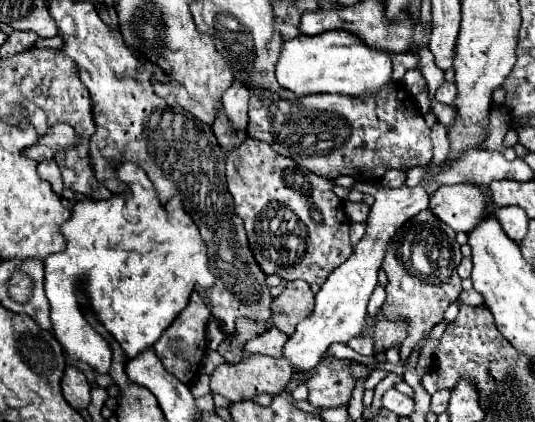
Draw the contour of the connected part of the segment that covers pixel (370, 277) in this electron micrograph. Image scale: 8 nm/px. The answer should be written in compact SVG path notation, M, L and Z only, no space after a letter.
M356 182L350 188L335 184L333 191L340 200L345 201L348 199L349 192L354 188L360 192L370 192L374 196L374 204L372 204L372 210L370 210L370 216L366 222L366 234L354 246L352 256L342 266L338 266L328 276L328 280L322 284L320 292L316 294L316 306L314 306L312 316L308 316L308 320L302 320L296 326L296 332L286 342L284 358L296 370L314 368L330 344L334 344L334 342L346 344L350 338L362 334L362 330L366 326L366 304L378 284L378 270L382 266L388 242L392 240L396 230L406 220L410 220L412 216L416 216L418 212L428 208L428 194L422 188L422 184L418 184L416 188L400 186L400 188L388 190L376 182Z

